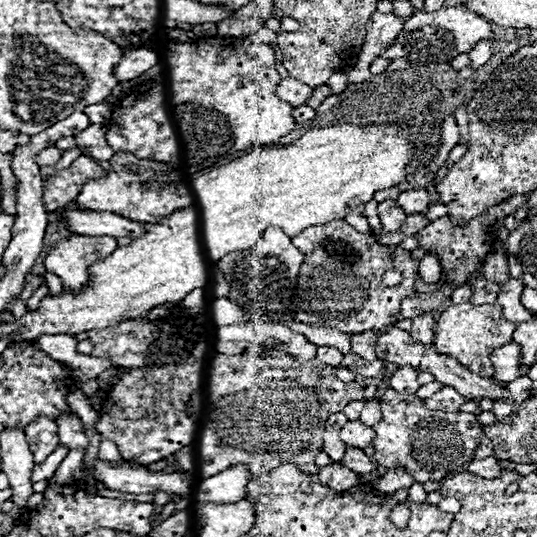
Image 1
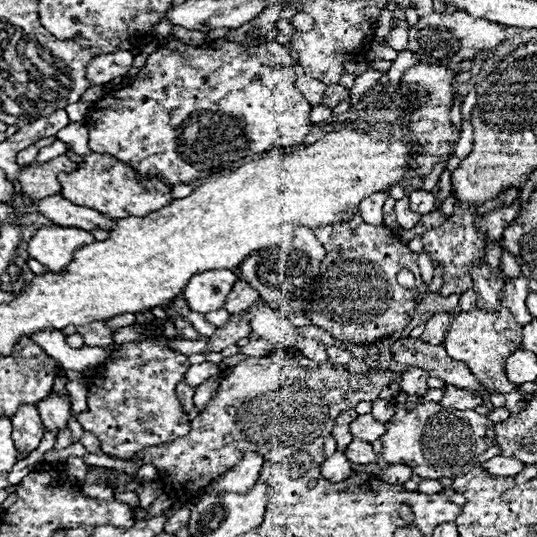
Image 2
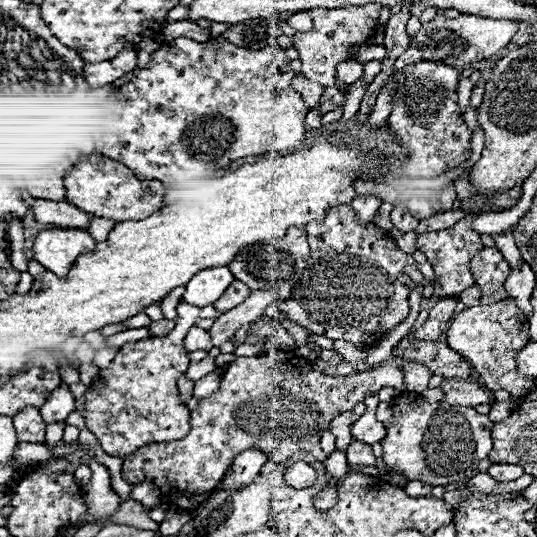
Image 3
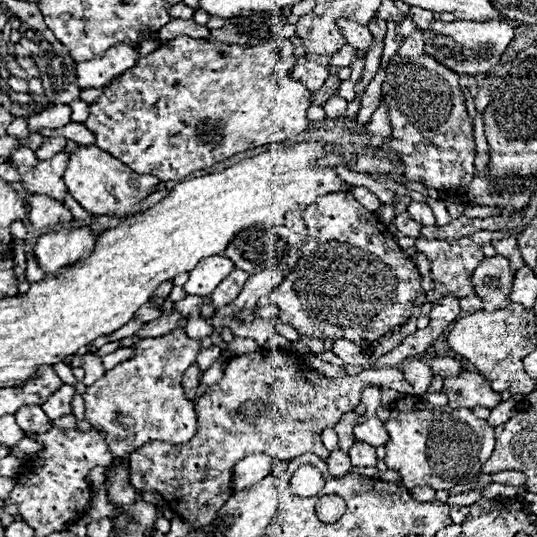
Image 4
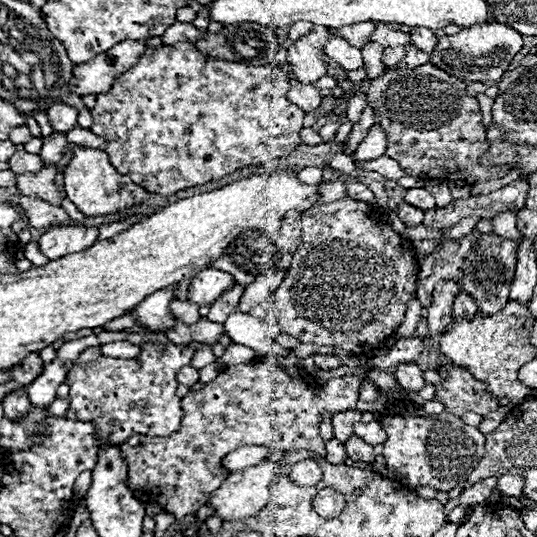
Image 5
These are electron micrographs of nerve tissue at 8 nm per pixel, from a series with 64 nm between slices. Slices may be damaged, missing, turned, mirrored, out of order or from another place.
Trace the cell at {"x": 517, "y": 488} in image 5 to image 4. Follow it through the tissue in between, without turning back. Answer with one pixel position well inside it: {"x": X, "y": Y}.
{"x": 510, "y": 477}

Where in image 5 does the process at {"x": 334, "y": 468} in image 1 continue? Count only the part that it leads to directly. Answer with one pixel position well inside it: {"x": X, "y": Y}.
{"x": 336, "y": 453}

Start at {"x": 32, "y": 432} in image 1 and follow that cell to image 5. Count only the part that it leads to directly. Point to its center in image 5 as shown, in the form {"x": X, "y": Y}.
{"x": 16, "y": 406}

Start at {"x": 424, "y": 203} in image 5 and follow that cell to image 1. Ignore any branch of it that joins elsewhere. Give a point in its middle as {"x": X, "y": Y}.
{"x": 414, "y": 201}

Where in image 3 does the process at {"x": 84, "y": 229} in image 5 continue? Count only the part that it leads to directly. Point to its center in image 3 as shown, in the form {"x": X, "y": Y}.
{"x": 56, "y": 249}

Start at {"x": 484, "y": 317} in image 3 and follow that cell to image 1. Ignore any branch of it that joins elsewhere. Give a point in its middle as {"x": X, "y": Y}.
{"x": 469, "y": 332}

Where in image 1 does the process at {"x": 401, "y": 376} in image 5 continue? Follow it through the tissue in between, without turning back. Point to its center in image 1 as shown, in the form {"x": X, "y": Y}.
{"x": 406, "y": 380}

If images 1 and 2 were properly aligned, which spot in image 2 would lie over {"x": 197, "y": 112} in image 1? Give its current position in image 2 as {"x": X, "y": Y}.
{"x": 213, "y": 115}

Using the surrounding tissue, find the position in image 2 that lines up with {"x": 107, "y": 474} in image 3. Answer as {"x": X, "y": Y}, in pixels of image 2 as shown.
{"x": 103, "y": 471}

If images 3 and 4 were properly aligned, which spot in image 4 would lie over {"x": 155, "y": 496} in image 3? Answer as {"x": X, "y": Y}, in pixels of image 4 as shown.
{"x": 163, "y": 502}

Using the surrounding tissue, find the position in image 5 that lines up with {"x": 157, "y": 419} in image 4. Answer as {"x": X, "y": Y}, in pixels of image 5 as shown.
{"x": 145, "y": 416}

